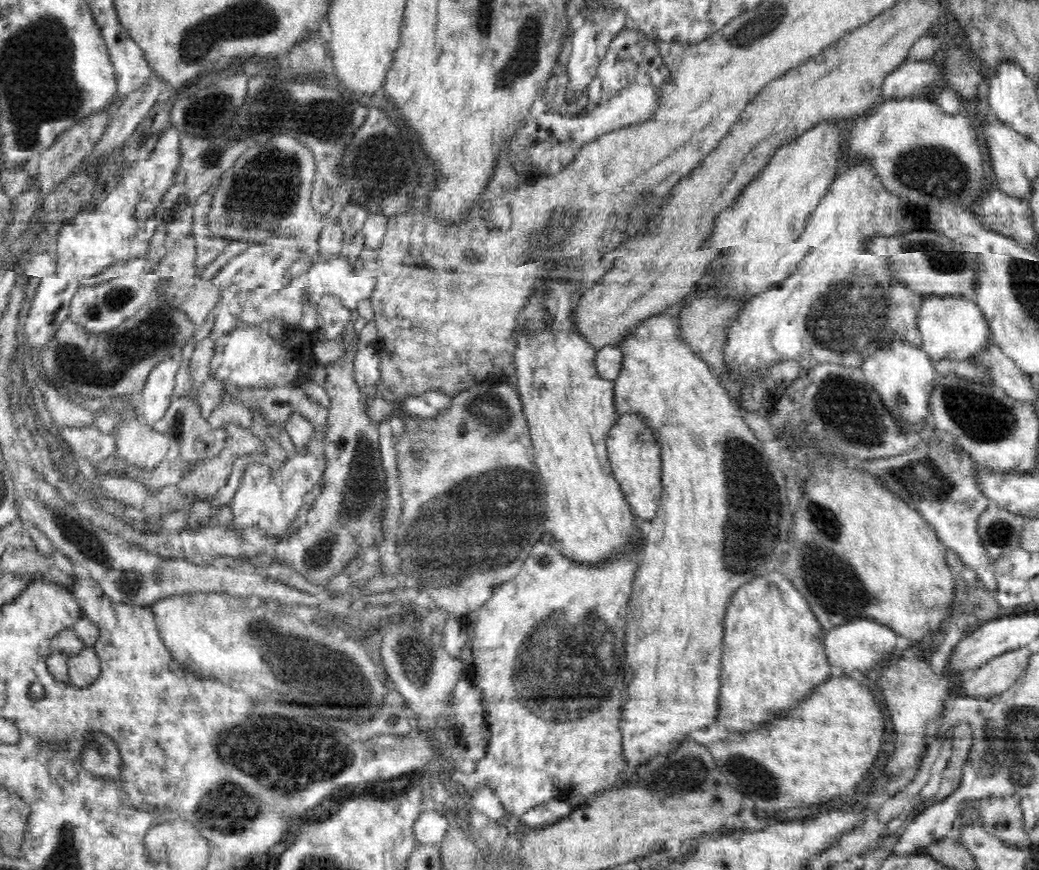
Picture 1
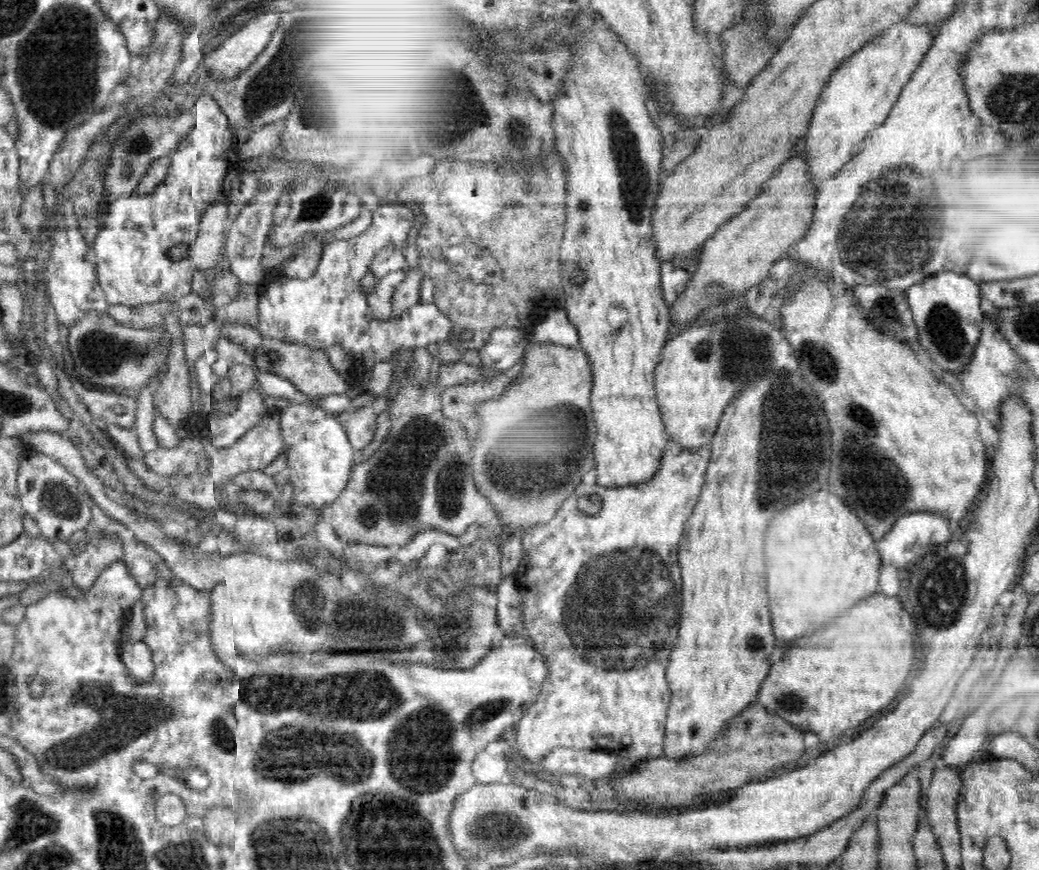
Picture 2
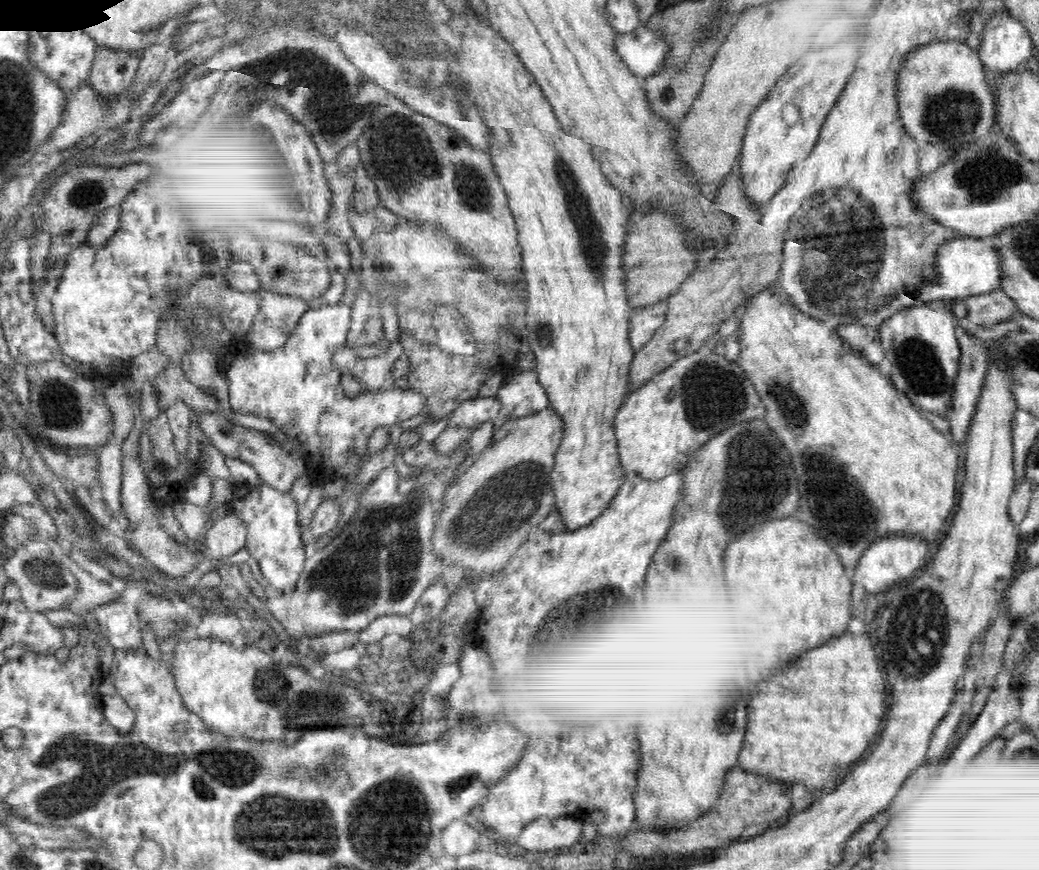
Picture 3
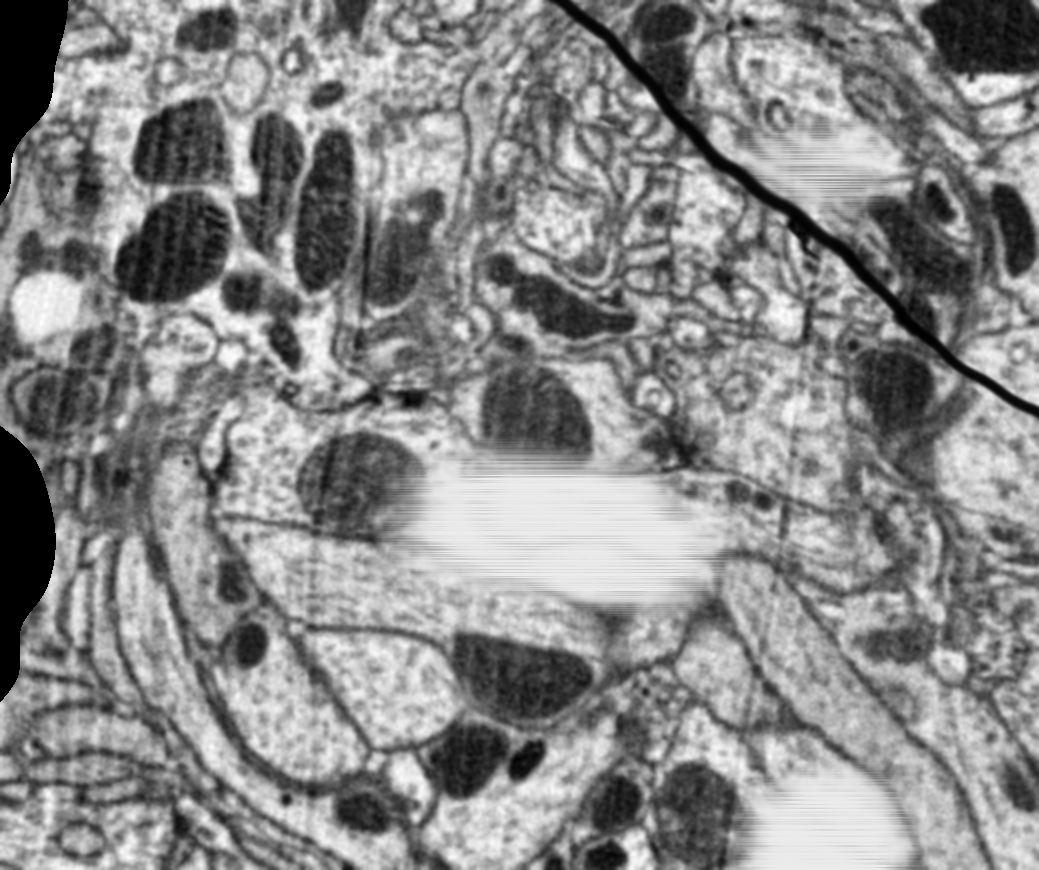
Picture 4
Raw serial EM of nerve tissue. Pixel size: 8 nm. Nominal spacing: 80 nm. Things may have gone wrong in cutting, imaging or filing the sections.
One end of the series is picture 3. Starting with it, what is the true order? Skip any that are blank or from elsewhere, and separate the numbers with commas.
3, 2, 4, 1

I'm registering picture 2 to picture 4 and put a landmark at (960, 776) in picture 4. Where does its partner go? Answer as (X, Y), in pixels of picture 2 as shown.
(816, 0)

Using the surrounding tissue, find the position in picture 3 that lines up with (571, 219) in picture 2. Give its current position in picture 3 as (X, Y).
(536, 285)

